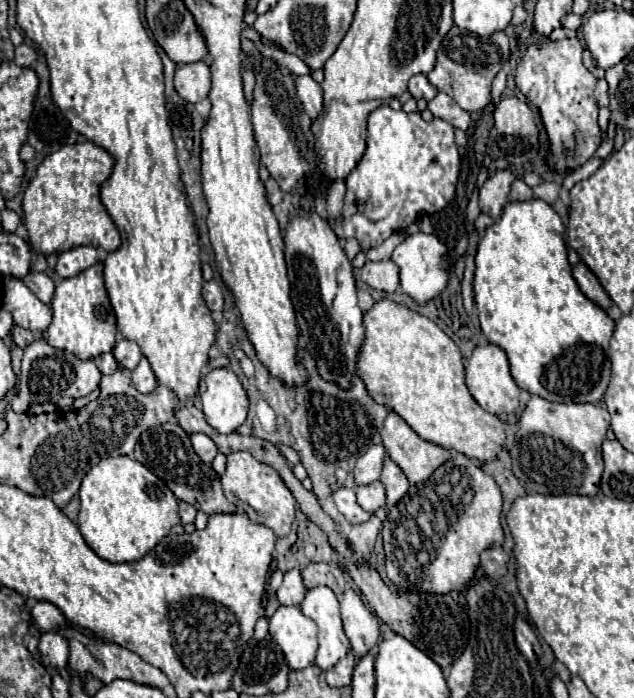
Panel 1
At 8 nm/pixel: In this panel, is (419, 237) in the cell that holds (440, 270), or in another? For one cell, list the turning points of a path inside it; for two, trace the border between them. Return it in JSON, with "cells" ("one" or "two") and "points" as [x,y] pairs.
{"cells":"one","points":[[430,251]]}

